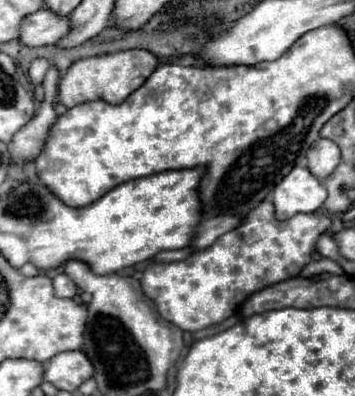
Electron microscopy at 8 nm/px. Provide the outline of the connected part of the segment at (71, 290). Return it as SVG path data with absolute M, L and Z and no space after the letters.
M57 274L53 278L53 288L55 288L55 294L61 298L75 298L77 296L77 286L67 274Z

